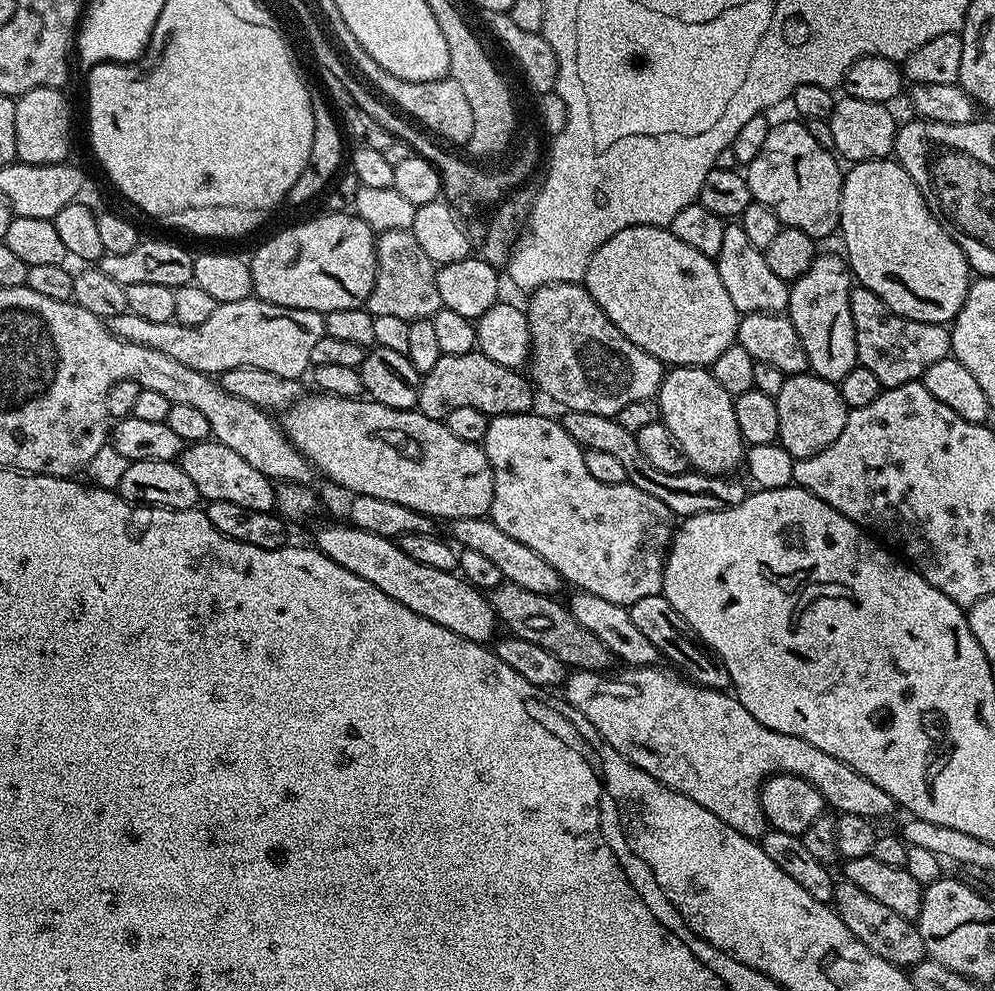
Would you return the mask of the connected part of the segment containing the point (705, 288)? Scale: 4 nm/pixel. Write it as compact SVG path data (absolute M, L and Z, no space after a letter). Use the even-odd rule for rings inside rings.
M630 226L626 230L618 230L618 234L614 234L614 238L602 245L594 258L590 258L582 283L622 334L665 366L710 366L722 350L736 343L741 313L736 311L734 302L730 302L730 294L726 294L726 286L722 286L722 278L718 278L715 259L686 246L686 242L682 242L682 238L674 238L667 227Z

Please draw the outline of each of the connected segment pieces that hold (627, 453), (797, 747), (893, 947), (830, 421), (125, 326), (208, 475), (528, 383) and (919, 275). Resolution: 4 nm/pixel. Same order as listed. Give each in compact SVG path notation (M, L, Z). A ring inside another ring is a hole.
M586 410L565 411L563 415L562 423L566 434L570 434L570 438L574 438L574 442L578 442L581 448L585 450L603 450L603 452L616 456L620 460L622 467L626 469L628 483L638 486L638 490L643 490L645 494L651 494L653 498L658 498L658 502L665 504L677 517L683 518L685 516L693 516L694 514L706 514L707 512L726 510L727 508L738 506L744 500L746 489L744 489L745 481L743 479L740 481L732 480L736 478L729 478L728 476L708 476L705 472L697 472L695 470L689 470L682 474L665 474L664 471L656 469L655 466L642 455L642 450L638 450L635 432L626 430L626 426L618 423L614 416L586 414Z
M629 667L620 680L611 680L607 671L576 670L565 679L562 696L573 713L586 718L631 764L667 788L686 794L698 806L706 806L714 818L722 818L726 826L751 840L759 841L766 831L760 788L777 772L789 772L817 785L837 813L862 812L877 818L897 811L894 798L874 786L870 778L862 778L854 766L846 766L834 754L826 754L802 738L762 726L735 695L702 688L684 678L678 680L662 669Z
M841 879L832 895L832 904L837 914L846 922L846 930L866 946L866 950L874 950L878 958L886 958L896 968L911 970L926 958L922 946L922 934L913 921L902 918L902 914L894 914L890 906L882 906L882 902L870 898L866 890L858 890L854 882Z
M815 374L790 376L782 382L782 390L776 395L778 406L779 443L797 461L810 458L838 438L846 426L846 418L850 409L844 405L839 387L831 380L824 380Z
M255 298L217 304L214 314L199 326L177 324L175 320L150 322L129 311L106 323L118 338L150 346L150 350L162 350L162 354L182 362L182 366L190 366L190 370L219 374L238 366L258 366L258 370L270 370L270 374L291 380L300 380L303 372L305 375L313 367L310 353L325 336L323 312L287 308Z
M214 438L200 440L190 444L178 457L178 463L186 474L190 474L190 482L198 486L198 494L205 501L238 502L238 506L246 506L250 510L270 512L276 508L276 488L262 470L254 470L246 458L234 454L230 446L222 446Z
M478 350L470 354L441 354L434 370L423 373L418 411L426 418L441 422L448 417L450 410L461 406L474 406L474 410L482 410L489 418L522 414L533 411L535 395L533 381L523 371L498 366L498 362L486 358L486 354Z
M895 159L862 160L844 172L844 185L840 199L839 234L844 237L844 251L855 283L866 290L874 290L886 306L899 316L914 322L951 325L958 310L966 302L970 283L968 260L958 242L936 220L936 215L922 198L914 178Z

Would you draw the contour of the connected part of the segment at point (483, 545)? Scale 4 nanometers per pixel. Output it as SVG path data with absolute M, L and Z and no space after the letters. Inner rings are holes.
M482 516L462 518L451 521L450 528L452 528L453 536L451 539L461 549L478 550L478 554L484 555L490 562L494 562L494 566L498 566L498 570L502 570L507 583L522 586L522 590L534 590L534 594L551 597L555 597L556 591L562 587L558 570L554 570L554 566L550 566L550 562L546 562L546 558L534 554L534 550L530 550L530 546L525 546L523 542L510 538L510 534L502 534L502 530L498 530L498 526L492 519Z

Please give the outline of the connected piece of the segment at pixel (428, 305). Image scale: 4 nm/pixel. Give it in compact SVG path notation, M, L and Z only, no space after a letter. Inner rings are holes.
M409 229L379 233L376 242L376 276L366 305L375 317L393 315L406 321L431 319L441 308L436 265Z

